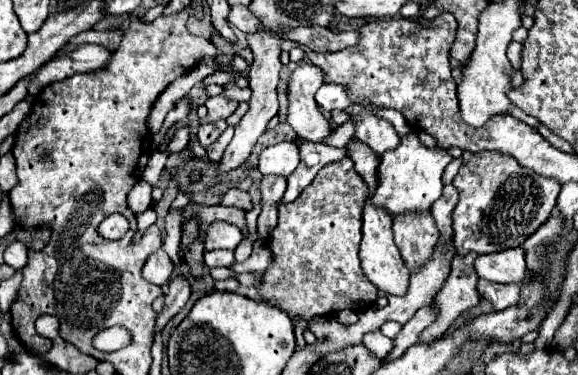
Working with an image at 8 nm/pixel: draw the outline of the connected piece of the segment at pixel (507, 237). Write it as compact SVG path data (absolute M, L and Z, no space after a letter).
M464 152L462 166L454 178L460 200L452 212L456 254L490 254L520 246L540 224L544 224L556 206L560 192L558 180L546 180L530 172L502 152Z

